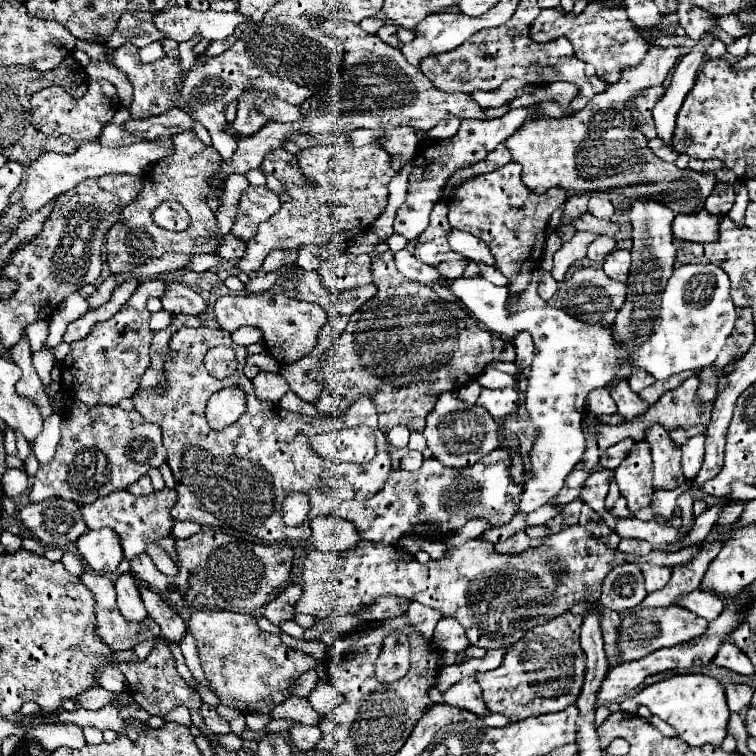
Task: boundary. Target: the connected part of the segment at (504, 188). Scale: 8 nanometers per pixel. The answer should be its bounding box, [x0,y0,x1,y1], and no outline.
[449,162,567,300]

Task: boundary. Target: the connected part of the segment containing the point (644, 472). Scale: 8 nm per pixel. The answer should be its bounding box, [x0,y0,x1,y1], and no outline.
[615,442,653,510]

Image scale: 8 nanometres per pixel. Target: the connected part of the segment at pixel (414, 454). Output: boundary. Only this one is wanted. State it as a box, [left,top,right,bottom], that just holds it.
[401,450,423,470]

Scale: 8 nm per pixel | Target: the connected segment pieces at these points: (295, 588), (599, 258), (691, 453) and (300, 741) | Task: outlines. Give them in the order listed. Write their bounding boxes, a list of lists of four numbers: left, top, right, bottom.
[[265,584,301,626],[587,236,615,262],[681,436,705,480],[289,722,321,752]]

